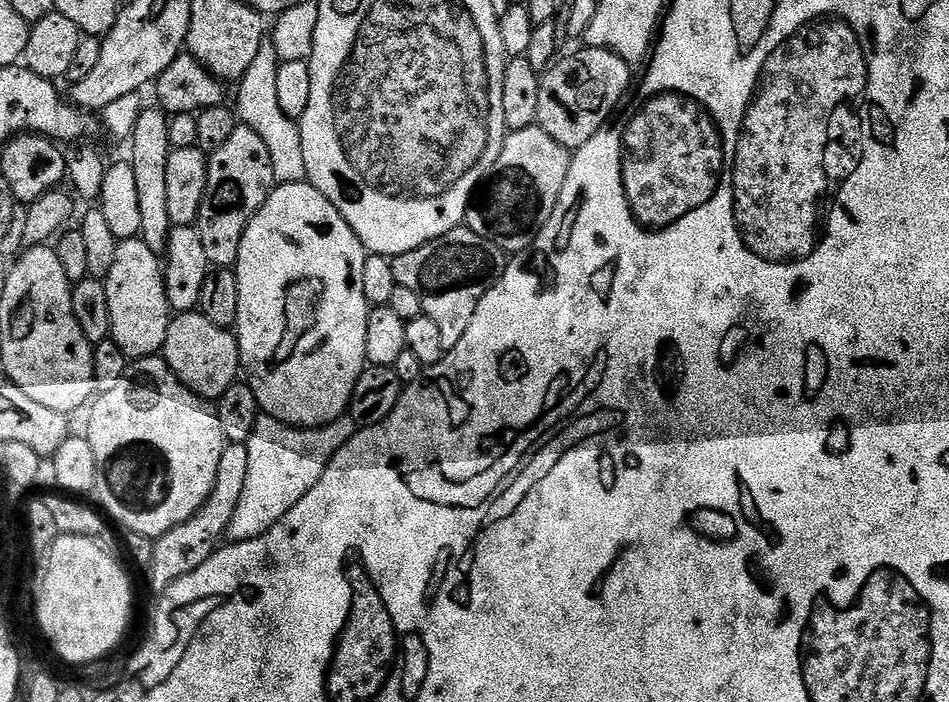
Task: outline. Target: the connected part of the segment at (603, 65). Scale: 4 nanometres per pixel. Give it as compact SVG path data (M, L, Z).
M581 47L581 52L576 52L573 56L557 59L552 67L540 77L540 89L538 90L538 114L536 124L554 142L558 142L564 148L575 150L581 148L598 130L602 130L604 125L612 119L615 111L620 106L621 100L628 95L628 89L632 86L634 79L633 65L626 63L618 54L614 54L605 48Z

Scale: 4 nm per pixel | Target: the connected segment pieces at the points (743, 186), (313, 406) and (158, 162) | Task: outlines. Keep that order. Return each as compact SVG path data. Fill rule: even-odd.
M840 12L808 16L808 20L800 20L784 40L776 40L776 44L772 44L772 52L760 60L760 72L756 72L756 80L752 80L752 92L748 92L748 100L744 100L744 112L740 112L740 124L736 124L736 140L732 140L732 164L728 164L732 228L736 228L736 240L744 244L744 252L748 252L748 256L756 256L756 260L760 260L760 264L768 264L768 268L796 268L796 264L808 264L808 260L828 244L832 212L836 212L836 204L840 204L844 188L852 184L852 176L856 176L856 172L864 168L864 160L868 160L868 120L872 120L872 108L880 108L880 104L872 100L872 56L868 56L868 44L864 44L864 36L856 32L856 24L852 24L848 16L840 16Z
M282 184L273 188L258 214L254 214L246 234L242 234L242 250L238 250L238 262L234 269L238 278L238 318L234 325L234 335L240 347L243 375L246 377L246 383L254 390L254 398L258 398L258 406L263 415L273 416L275 420L280 420L291 428L321 428L322 425L334 422L339 416L347 413L354 386L368 364L366 322L370 305L366 294L362 294L362 266L366 266L368 255L358 234L350 230L346 218L338 214L336 207L313 184Z
M159 106L145 107L134 125L130 139L132 157L130 163L134 170L134 183L138 189L138 210L142 217L142 226L138 239L146 242L150 250L163 254L168 248L168 239L173 230L166 195L166 162L170 162L172 147L170 146L169 113Z

